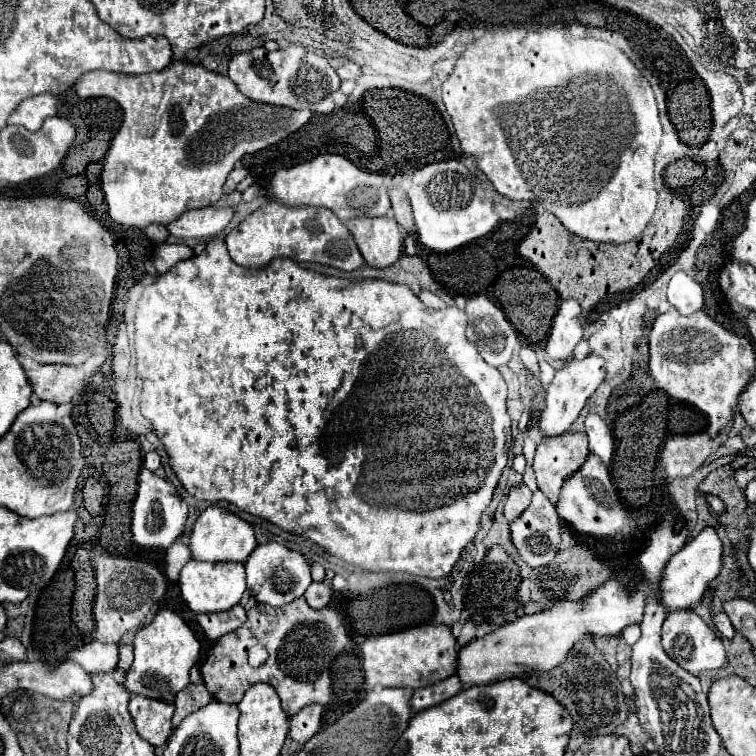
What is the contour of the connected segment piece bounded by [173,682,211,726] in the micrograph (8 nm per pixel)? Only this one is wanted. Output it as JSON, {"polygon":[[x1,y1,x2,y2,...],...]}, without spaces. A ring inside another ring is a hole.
{"polygon":[[189,684,183,692,177,694,175,698,175,716,173,716,173,726,179,726,179,722,189,716,191,712,203,708,205,704,209,704,211,694,207,692,205,684]]}

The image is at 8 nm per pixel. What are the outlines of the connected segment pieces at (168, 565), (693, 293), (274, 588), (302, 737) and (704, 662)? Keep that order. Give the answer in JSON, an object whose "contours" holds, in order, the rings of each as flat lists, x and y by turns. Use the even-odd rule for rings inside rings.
{"contours":[[[177,540,177,542,167,550,167,554,165,554,165,574,167,574,167,578,169,578,169,580,177,580,181,568,183,568,189,560,191,560,191,556,189,556,187,544,183,544,183,542]],[[677,272,671,282,669,282,669,290,667,290,667,300,683,314,689,316,693,312,697,312,705,298,703,298,703,288,685,272]],[[277,542,259,544,251,552,249,560,245,562,245,570,247,570,249,592,255,596,257,602,269,604,273,608,281,608,283,604,289,604,295,598,301,598,305,594,305,590,309,588,309,584,313,582,309,562,303,558,303,554,289,550,289,548,285,548,283,544,277,544]],[[309,704,307,708,303,708,295,716,291,716,291,720,289,720,291,738,299,744,305,744,307,740,311,740,311,736,322,729,323,711,324,708,321,704]],[[691,610,671,612,665,618,661,642,663,642,663,650,667,652,667,656,695,676,701,672,707,672,707,670,717,670,727,662,725,646,723,646,721,638]]]}

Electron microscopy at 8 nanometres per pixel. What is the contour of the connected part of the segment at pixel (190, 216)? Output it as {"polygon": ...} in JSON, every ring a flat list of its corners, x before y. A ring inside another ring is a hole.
{"polygon":[[199,208,199,210,187,210,177,220,167,224,167,230,175,238,211,238,223,232,223,228,233,218,231,208]]}

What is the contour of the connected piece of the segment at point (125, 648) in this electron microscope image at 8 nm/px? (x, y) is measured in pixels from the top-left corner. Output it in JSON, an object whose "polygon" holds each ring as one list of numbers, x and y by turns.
{"polygon":[[121,644,119,646,119,668,131,668,131,662,133,662,133,646,131,644]]}

